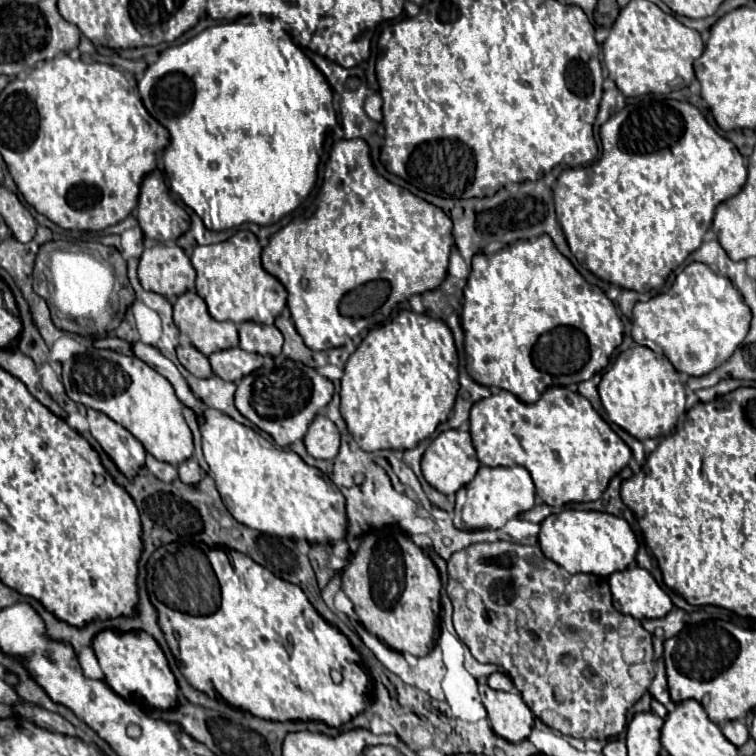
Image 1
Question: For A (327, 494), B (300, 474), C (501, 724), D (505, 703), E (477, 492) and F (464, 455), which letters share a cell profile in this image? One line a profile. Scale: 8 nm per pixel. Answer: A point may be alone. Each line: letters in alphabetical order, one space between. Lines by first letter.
A B
C D
E
F

